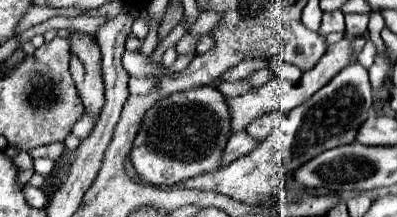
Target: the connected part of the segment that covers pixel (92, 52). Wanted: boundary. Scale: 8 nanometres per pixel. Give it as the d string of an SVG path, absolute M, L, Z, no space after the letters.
M91 36L71 38L71 76L77 84L81 100L95 116L103 108L103 78L101 50Z

